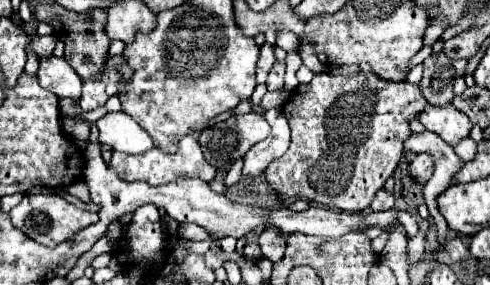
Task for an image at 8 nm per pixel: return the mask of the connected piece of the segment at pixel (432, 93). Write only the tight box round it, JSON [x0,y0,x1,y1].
[421,52,467,106]

